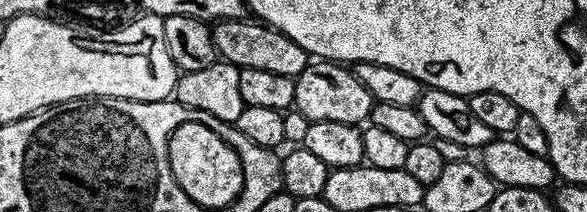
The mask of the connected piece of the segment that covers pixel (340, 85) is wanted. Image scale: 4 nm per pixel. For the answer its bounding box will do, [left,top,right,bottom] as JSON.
[294,60,373,126]

